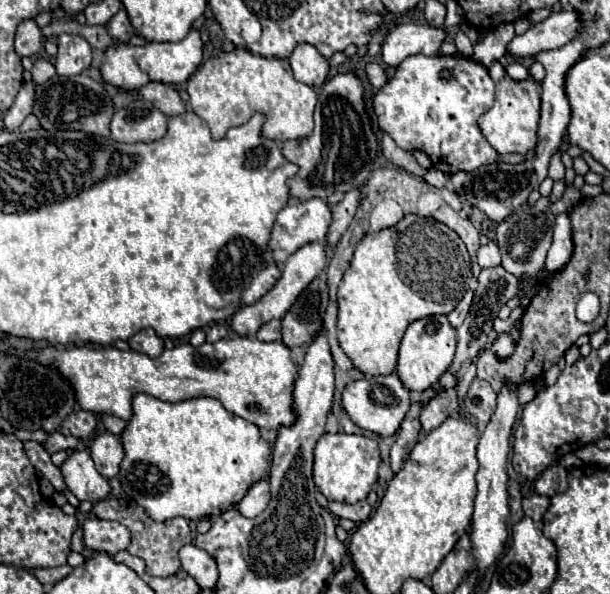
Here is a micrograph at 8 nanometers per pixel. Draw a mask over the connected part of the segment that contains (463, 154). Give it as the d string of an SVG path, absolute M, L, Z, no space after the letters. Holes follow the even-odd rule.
M440 54L406 58L396 68L396 74L372 96L372 108L380 130L392 136L392 140L408 152L426 152L434 168L444 174L454 174L456 170L472 172L482 164L498 160L496 150L488 146L478 128L478 118L492 108L492 102L494 82L486 68L472 58ZM442 68L450 68L456 76L452 80L442 80Z

